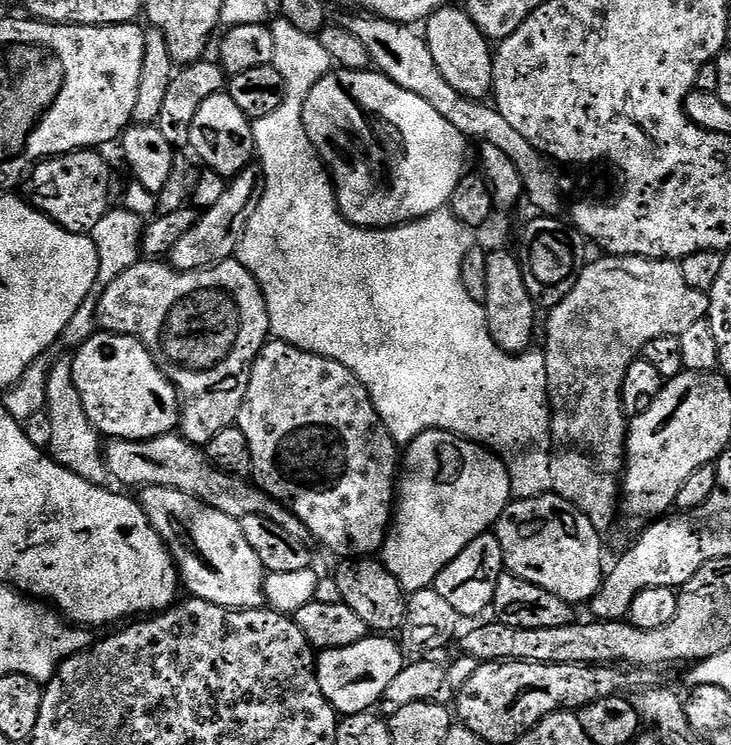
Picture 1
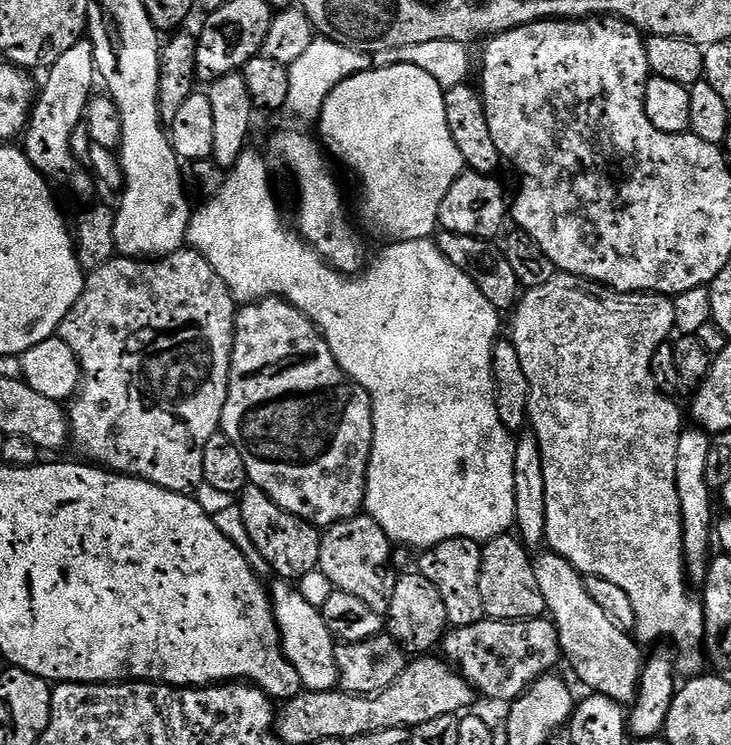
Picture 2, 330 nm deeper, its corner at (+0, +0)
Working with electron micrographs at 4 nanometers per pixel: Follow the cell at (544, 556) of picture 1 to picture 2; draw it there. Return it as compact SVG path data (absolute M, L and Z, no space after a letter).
M551 550L540 554L534 560L534 574L538 578L538 590L542 590L547 615L560 635L563 659L572 663L577 678L595 695L631 705L640 686L641 645L625 629L610 622L605 612L595 605L594 598L586 594L584 577L573 564Z

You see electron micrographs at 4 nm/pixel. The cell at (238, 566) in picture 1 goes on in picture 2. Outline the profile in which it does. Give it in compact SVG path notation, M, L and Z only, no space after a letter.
M276 582L276 585L271 585L270 599L272 601L272 613L276 619L279 647L283 648L284 657L292 664L292 668L298 670L301 685L310 692L333 691L340 683L338 662L336 661L337 641L332 637L326 626L323 611L312 606L310 602L306 602L299 587L288 582Z

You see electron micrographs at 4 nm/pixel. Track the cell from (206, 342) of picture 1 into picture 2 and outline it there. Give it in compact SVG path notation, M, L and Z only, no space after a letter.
M181 250L151 262L139 258L113 258L87 273L82 294L78 302L74 302L66 318L62 318L58 333L60 340L66 342L70 350L74 350L82 373L82 387L67 409L70 436L74 444L76 440L77 450L84 455L81 457L109 472L119 472L122 476L135 476L138 480L157 484L167 492L196 494L204 484L202 450L206 442L210 442L210 438L221 431L220 419L228 397L237 311L237 301L233 300L232 291L226 286L226 282L222 282L214 266L210 266L210 262L206 262L206 258L195 250Z

